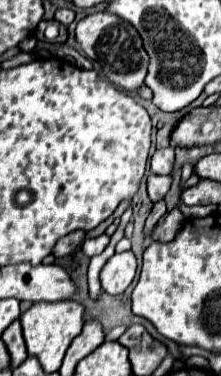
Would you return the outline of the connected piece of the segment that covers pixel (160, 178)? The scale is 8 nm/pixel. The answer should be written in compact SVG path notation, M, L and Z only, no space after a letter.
M149 175L147 177L147 193L149 193L149 199L155 203L159 199L163 199L167 195L171 187L171 177L169 175Z

